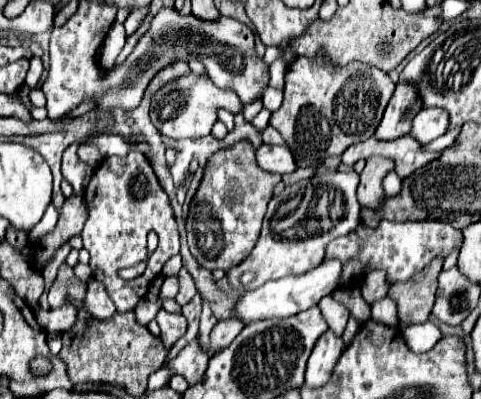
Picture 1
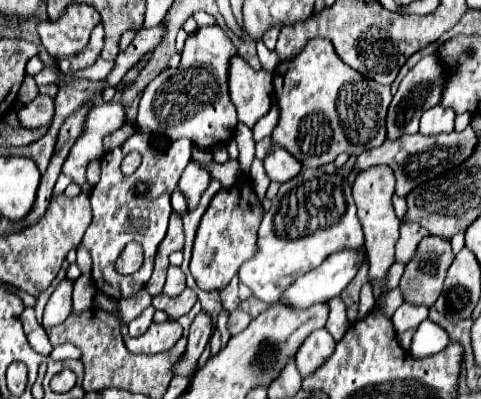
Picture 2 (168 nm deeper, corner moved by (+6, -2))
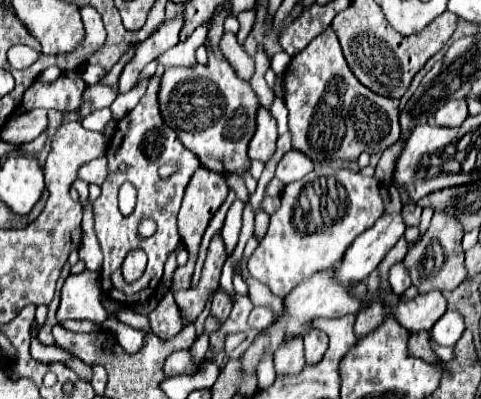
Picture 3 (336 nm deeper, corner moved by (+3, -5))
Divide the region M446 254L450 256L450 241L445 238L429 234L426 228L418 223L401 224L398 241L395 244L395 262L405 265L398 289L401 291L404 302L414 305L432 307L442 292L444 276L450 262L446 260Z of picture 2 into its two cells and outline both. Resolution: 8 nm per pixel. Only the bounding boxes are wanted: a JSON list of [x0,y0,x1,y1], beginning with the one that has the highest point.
[[395,223,428,264],[397,234,451,308]]

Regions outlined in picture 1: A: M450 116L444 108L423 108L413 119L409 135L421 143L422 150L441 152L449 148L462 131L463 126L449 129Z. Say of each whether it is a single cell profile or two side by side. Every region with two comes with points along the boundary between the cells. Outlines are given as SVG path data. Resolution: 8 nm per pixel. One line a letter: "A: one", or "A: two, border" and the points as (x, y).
A: two, border (449, 129), (435, 137), (422, 145)

